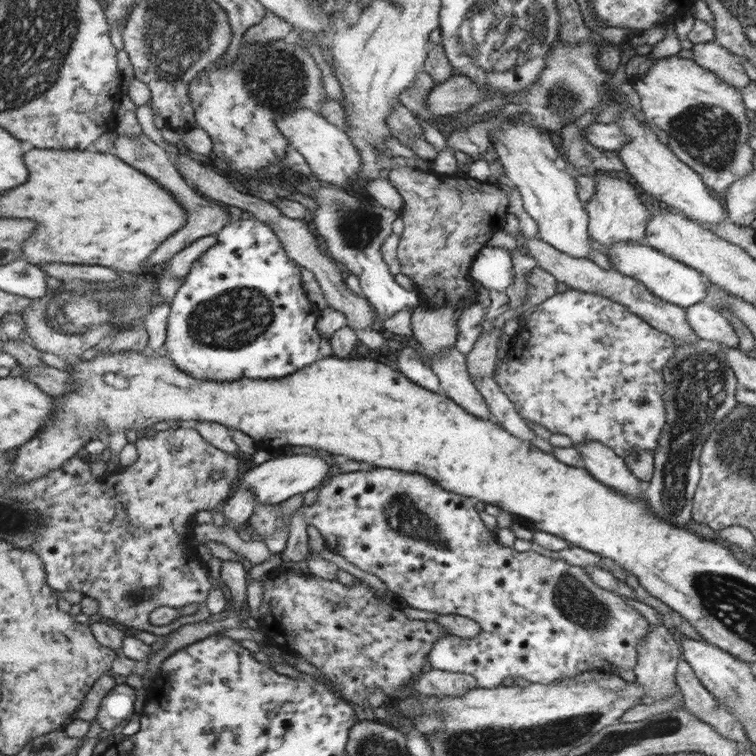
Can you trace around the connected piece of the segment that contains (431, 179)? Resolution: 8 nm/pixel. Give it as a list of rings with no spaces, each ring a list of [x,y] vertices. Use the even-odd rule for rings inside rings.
[[[409,166],[389,170],[387,179],[402,196],[404,229],[397,246],[397,271],[409,276],[420,293],[420,305],[432,309],[462,308],[478,300],[469,272],[482,248],[510,220],[510,200],[490,183],[470,176],[438,176]]]

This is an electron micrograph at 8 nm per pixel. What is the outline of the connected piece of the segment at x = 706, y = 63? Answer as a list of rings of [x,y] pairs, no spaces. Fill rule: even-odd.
[[[717,42],[694,43],[691,50],[693,60],[698,62],[698,65],[716,73],[726,84],[743,89],[751,83],[740,64],[740,57],[730,53]]]

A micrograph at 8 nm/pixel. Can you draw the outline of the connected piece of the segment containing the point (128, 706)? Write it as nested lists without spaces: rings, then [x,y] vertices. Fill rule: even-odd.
[[[126,683],[118,685],[114,690],[103,700],[101,714],[97,718],[101,726],[110,731],[107,738],[109,748],[113,749],[118,743],[118,735],[112,732],[118,724],[124,725],[127,719],[136,713],[136,692]]]

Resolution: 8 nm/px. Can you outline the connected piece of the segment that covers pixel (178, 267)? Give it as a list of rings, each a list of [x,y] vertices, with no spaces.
[[[218,234],[201,238],[194,244],[191,244],[186,250],[177,254],[170,264],[161,268],[161,272],[176,278],[187,278],[190,271],[194,268],[194,263],[197,263],[206,252],[218,244]]]

